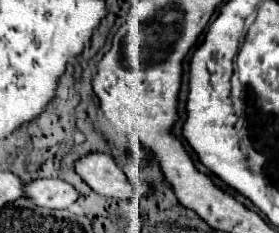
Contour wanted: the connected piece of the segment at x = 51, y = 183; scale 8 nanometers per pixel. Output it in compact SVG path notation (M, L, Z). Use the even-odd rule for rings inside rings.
M38 178L24 182L24 198L44 208L68 208L76 202L78 192L60 178Z

